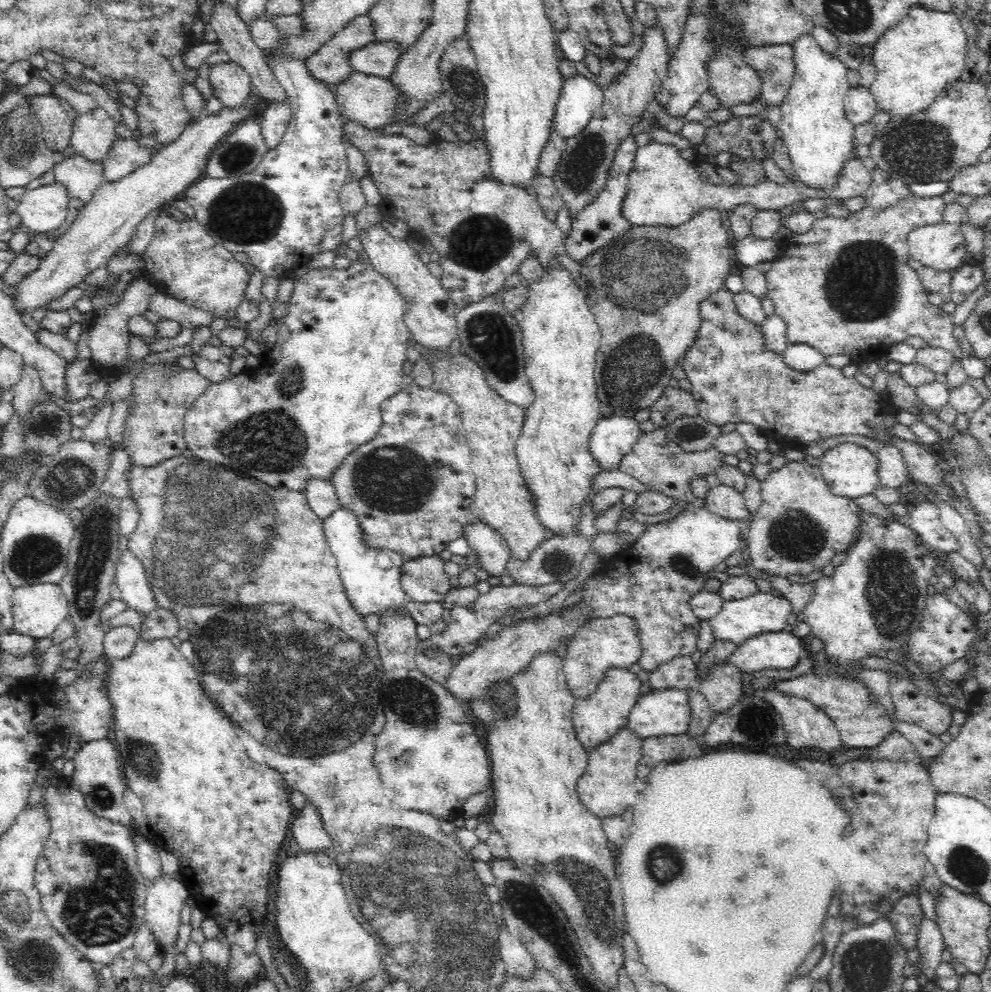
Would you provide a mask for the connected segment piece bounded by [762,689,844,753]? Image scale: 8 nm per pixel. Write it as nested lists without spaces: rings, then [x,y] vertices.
[[[776,689],[766,690],[762,698],[780,715],[784,732],[786,732],[786,738],[788,738],[788,744],[792,748],[815,748],[827,753],[830,750],[842,749],[844,744],[841,741],[840,733],[835,727],[834,721],[830,720],[830,717],[825,712],[814,707],[809,701],[777,692]]]

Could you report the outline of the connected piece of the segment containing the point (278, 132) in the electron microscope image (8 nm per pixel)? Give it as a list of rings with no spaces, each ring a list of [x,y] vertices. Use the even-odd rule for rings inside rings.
[[[272,103],[262,114],[262,119],[258,120],[267,151],[276,148],[282,142],[289,125],[290,114],[292,109],[289,103],[283,105]]]

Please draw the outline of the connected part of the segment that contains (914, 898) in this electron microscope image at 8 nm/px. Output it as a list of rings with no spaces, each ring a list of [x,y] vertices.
[[[917,892],[902,899],[889,912],[888,918],[898,934],[898,942],[906,949],[917,948],[918,927],[924,919],[921,898]]]

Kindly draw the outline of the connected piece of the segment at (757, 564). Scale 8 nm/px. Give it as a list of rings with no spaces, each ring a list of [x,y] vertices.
[[[807,461],[787,463],[785,466],[772,471],[772,474],[769,474],[766,480],[761,481],[760,496],[761,504],[749,522],[749,532],[747,535],[747,560],[750,560],[750,564],[753,568],[761,570],[769,575],[779,576],[785,579],[788,579],[792,574],[798,577],[808,577],[816,570],[822,569],[824,572],[828,570],[830,560],[832,560],[832,558],[834,558],[839,552],[845,551],[854,539],[858,524],[857,505],[854,503],[854,499],[851,499],[850,497],[836,496],[829,491],[826,481],[822,478],[819,466],[812,466]]]

